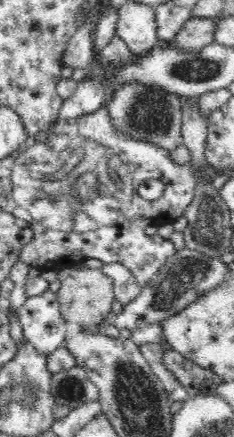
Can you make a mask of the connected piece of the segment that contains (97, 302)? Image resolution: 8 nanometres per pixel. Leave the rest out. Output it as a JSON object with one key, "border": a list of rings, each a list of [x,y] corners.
{"border":[[[72,267],[58,270],[60,289],[58,290],[59,308],[65,322],[73,322],[84,328],[101,324],[111,312],[111,304],[115,300],[113,280],[101,269],[83,267],[75,270]]]}

